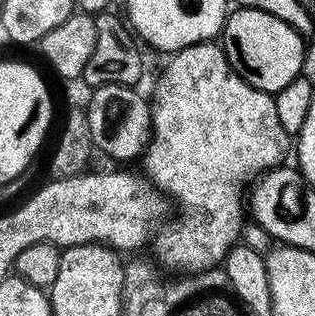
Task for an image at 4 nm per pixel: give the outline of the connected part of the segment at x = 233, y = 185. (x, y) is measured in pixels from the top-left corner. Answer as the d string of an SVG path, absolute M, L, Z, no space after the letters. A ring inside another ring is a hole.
M191 47L173 54L172 59L167 60L170 62L166 70L154 85L153 137L140 161L145 180L186 212L183 221L176 222L171 229L163 228L152 241L154 253L167 265L165 268L186 275L196 273L199 269L215 268L226 260L229 250L239 244L248 221L244 193L242 197L242 181L253 183L270 169L279 168L283 164L281 153L289 151L292 141L291 134L278 131L280 115L276 115L273 96L249 85L231 67L226 52L220 47L215 48L214 70L209 73L209 63L201 61L202 51L201 48ZM269 125L274 134L262 133L258 137L258 132Z

